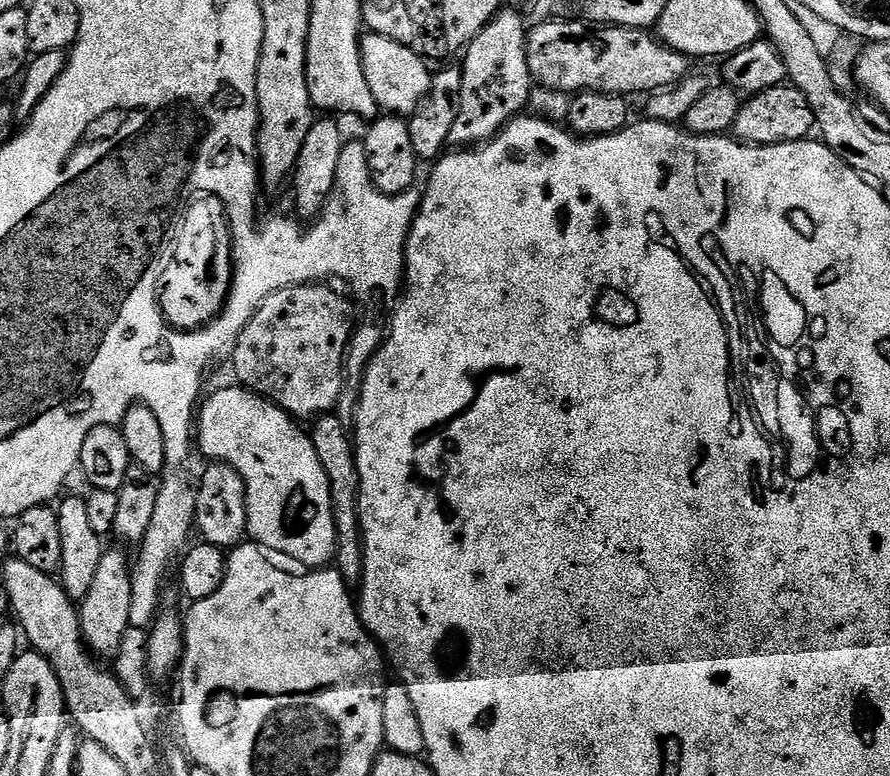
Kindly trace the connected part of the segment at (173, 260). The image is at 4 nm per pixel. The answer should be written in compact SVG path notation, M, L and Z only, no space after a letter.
M194 193L183 194L178 200L177 209L169 212L168 220L162 226L162 246L159 252L159 264L156 272L156 299L160 302L160 309L169 324L181 332L191 332L211 325L226 308L226 301L230 289L229 281L216 272L212 263L216 260L216 247L220 244L220 231L225 231L226 217L224 203L214 194Z

